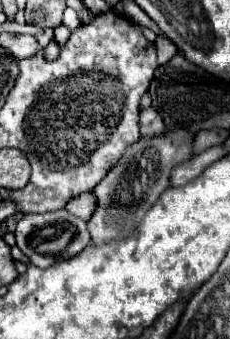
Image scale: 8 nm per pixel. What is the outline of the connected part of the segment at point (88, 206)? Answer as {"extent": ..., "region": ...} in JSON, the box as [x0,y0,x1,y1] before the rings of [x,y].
{"extent":[65,192,97,220],"region":[[[91,192],[89,194],[81,194],[79,198],[71,200],[67,206],[65,206],[71,214],[79,216],[81,220],[87,220],[93,216],[93,210],[97,208],[97,196],[93,196]]]}

